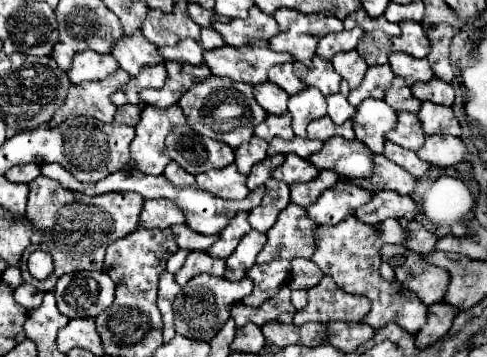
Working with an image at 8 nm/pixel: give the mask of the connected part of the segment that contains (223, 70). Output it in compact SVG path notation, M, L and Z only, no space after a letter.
M255 41L249 47L241 47L241 49L225 45L225 47L219 47L219 49L205 51L205 65L211 67L213 75L227 77L227 79L233 79L233 81L243 81L243 83L249 83L249 85L265 83L267 81L267 71L273 65L283 65L283 63L293 63L293 61L295 59L289 53L271 51L271 47L269 47L267 41Z

